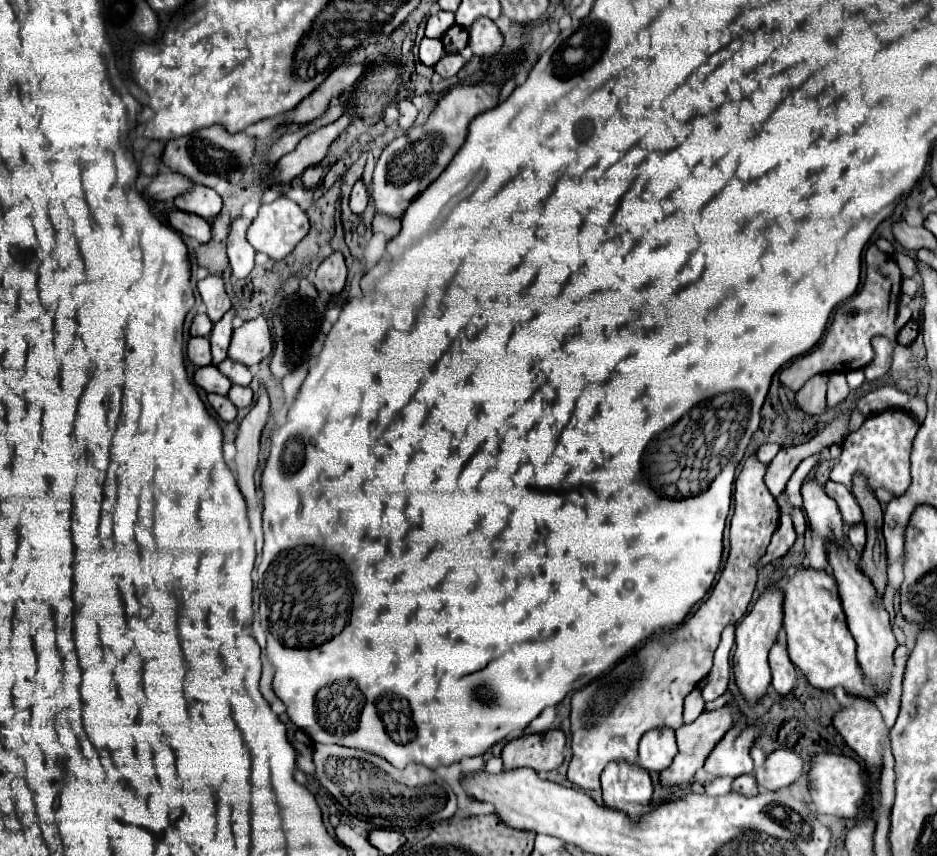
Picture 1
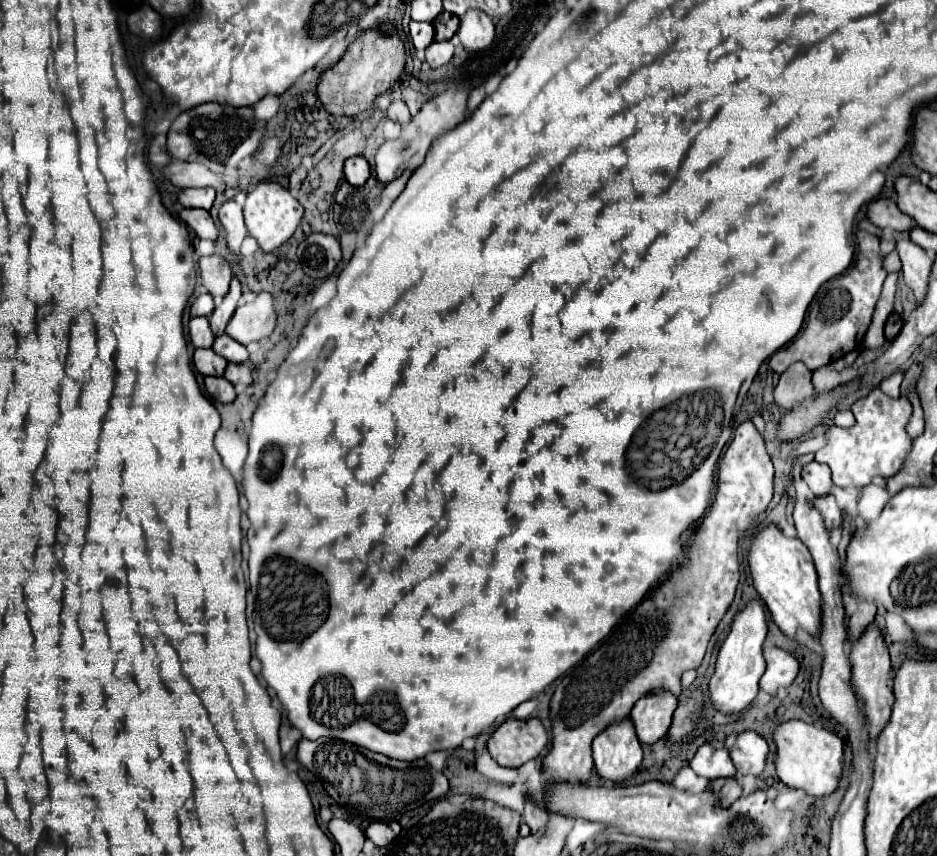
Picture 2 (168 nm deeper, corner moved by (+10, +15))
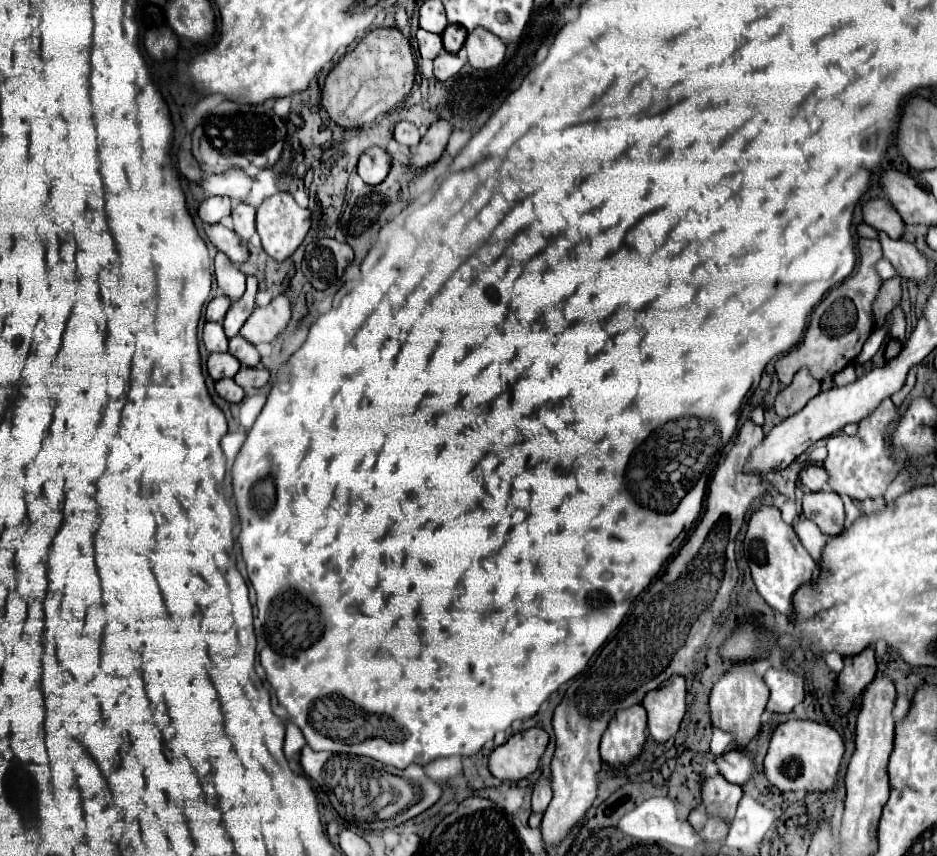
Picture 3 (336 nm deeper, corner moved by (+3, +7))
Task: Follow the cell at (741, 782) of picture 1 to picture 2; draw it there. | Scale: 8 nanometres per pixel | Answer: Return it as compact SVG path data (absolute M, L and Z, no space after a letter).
M715 779L709 781L707 789L715 789L715 793L723 797L723 805L731 805L731 801L737 801L741 795L741 785L737 783L737 779Z

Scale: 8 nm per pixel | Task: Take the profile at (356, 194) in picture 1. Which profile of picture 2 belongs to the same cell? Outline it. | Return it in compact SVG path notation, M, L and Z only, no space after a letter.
M355 155L345 161L345 179L353 187L363 185L369 179L369 175L371 175L371 165L367 163L367 159L363 155Z

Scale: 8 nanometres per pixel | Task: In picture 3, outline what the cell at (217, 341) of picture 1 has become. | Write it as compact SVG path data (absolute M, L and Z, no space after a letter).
M246 277L246 293L234 301L224 317L224 333L226 337L234 337L238 335L240 327L246 323L246 319L250 317L252 309L254 309L254 295L258 291L258 281L256 277Z

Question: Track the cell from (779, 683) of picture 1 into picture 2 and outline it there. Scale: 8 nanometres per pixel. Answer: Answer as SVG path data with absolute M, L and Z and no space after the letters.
M765 647L763 655L767 661L767 669L761 677L759 687L769 695L777 695L779 689L789 687L795 681L799 673L799 661L779 647Z

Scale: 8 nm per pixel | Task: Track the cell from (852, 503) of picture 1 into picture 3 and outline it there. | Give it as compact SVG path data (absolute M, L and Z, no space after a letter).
M810 465L808 469L800 471L800 481L808 491L824 491L828 487L828 473L824 467Z

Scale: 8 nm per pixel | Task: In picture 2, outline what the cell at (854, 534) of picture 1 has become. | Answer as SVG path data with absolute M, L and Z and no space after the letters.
M827 495L827 497L813 497L811 501L815 505L815 509L819 509L823 521L825 521L825 527L827 529L833 529L833 527L839 527L841 525L841 509L835 501L833 495Z

